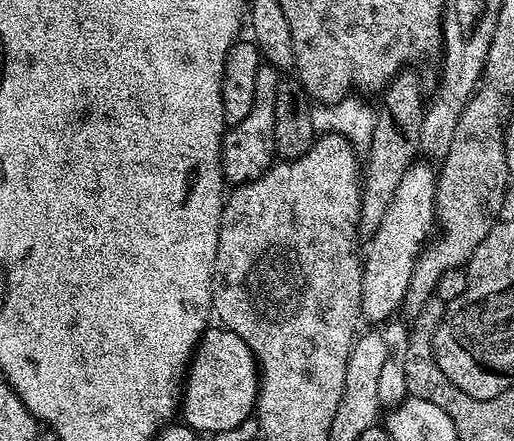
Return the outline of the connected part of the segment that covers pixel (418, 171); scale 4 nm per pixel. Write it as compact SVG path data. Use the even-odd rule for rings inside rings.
M412 162L405 169L381 223L366 240L367 255L362 256L363 276L361 277L361 307L360 312L364 320L371 325L384 324L393 314L398 312L403 304L404 293L410 283L410 273L414 263L419 258L431 227L436 226L435 188L436 168L427 163Z

